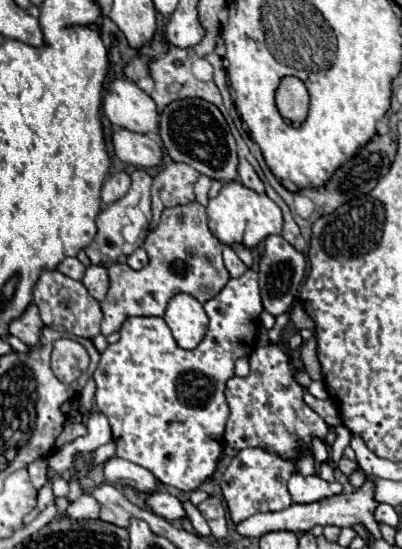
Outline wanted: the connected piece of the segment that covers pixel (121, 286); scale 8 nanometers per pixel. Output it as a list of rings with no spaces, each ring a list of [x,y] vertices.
[[[197,201],[165,209],[157,227],[147,233],[143,249],[149,255],[149,265],[145,265],[141,271],[133,271],[127,269],[127,265],[117,263],[109,267],[111,285],[107,297],[101,301],[105,315],[101,323],[103,335],[119,331],[129,317],[163,317],[167,303],[179,293],[193,295],[199,303],[205,303],[231,279],[221,257],[223,245],[211,233],[207,225],[207,211]]]

